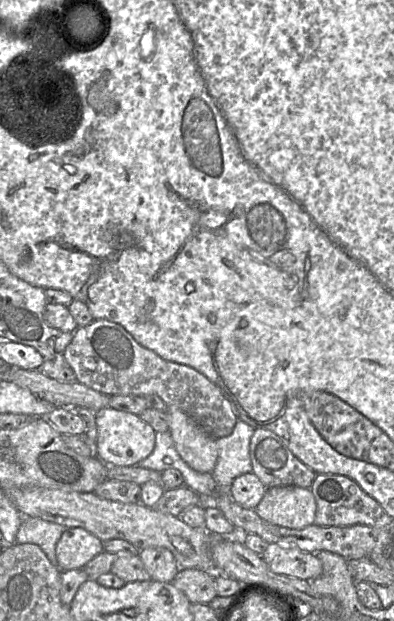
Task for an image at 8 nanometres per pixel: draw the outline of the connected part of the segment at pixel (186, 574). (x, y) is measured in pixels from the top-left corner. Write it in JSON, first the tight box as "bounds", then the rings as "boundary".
{"bounds":[171,568,217,604],"boundary":[[[189,568],[180,569],[171,583],[185,594],[192,604],[208,604],[217,596],[215,580],[216,572]]]}

